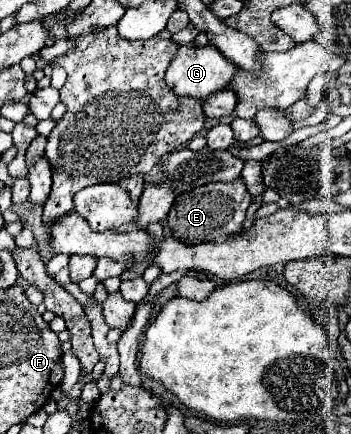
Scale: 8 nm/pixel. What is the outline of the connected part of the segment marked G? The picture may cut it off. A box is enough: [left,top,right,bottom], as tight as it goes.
[165,45,237,103]

